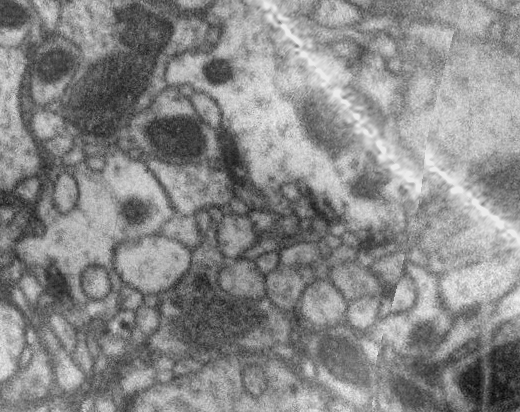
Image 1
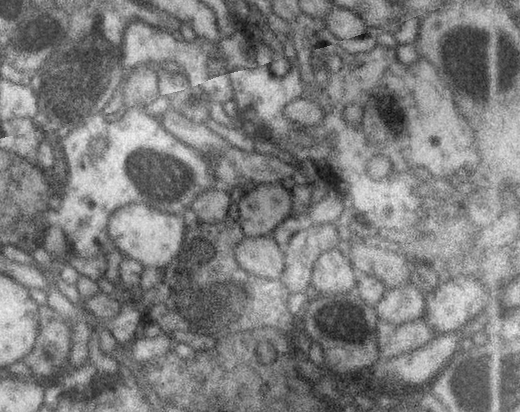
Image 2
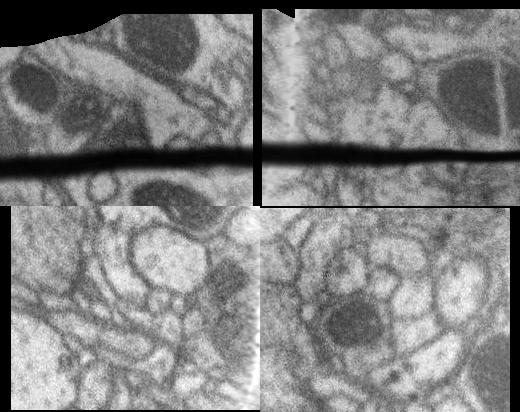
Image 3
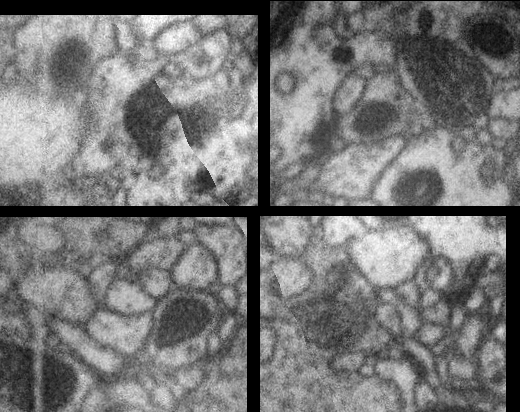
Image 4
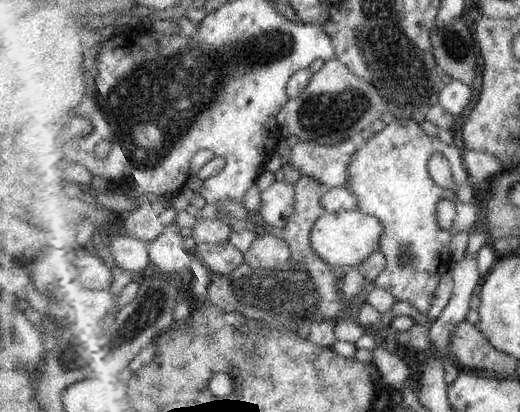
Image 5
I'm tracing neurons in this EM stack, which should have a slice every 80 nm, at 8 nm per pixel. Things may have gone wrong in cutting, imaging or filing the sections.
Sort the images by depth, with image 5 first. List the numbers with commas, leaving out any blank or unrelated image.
5, 1, 4, 2, 3

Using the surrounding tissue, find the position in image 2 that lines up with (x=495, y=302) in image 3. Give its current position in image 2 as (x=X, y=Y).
(x=475, y=329)

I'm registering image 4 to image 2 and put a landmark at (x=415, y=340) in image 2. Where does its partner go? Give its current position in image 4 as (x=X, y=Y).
(x=117, y=337)

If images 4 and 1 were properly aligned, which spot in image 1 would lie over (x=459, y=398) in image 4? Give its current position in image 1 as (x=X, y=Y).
(x=75, y=407)

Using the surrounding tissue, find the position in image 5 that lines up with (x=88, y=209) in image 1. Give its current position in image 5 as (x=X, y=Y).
(x=417, y=182)

